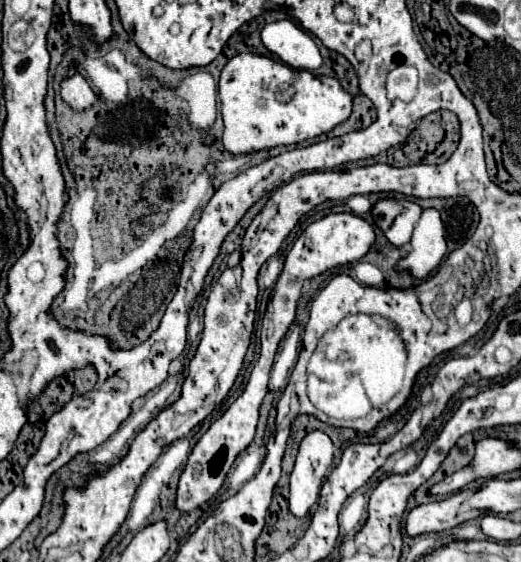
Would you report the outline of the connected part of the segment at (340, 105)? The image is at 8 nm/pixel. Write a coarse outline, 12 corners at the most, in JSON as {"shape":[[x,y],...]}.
{"shape":[[271,56],[221,70],[225,148],[299,144],[349,118],[353,96]]}

